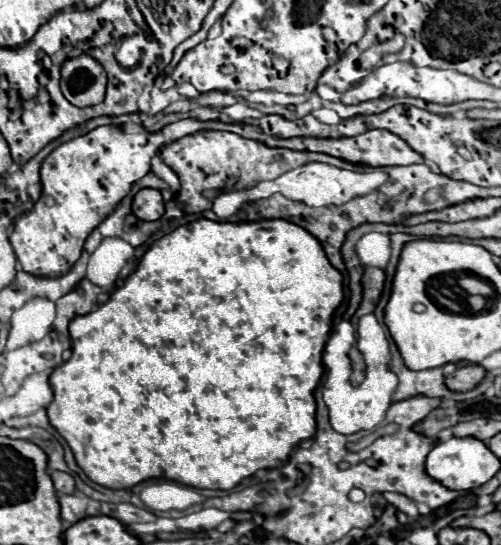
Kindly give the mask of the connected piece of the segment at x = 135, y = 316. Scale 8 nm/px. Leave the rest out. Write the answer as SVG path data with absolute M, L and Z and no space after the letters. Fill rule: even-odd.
M199 218L191 224L179 226L171 234L159 238L143 256L137 270L117 288L109 302L99 306L95 312L77 316L69 324L73 342L73 356L65 364L57 366L49 378L55 392L55 400L49 404L47 414L53 428L67 440L71 446L77 464L81 470L97 484L121 490L133 488L145 480L171 480L177 484L193 488L211 488L211 490L231 490L243 478L253 476L261 468L281 468L291 450L315 436L315 388L323 376L323 348L329 340L333 326L333 314L341 306L343 294L343 274L333 268L325 256L321 242L289 220L259 220L245 224L231 222L213 222ZM133 288L163 288L163 292L147 292Z

